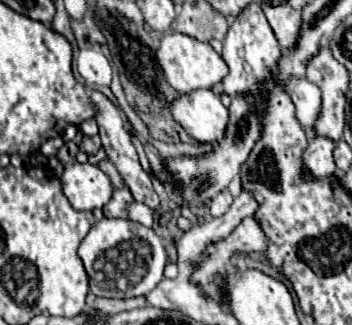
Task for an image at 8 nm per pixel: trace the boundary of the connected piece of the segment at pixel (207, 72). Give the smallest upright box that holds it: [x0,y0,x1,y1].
[158,33,228,95]

